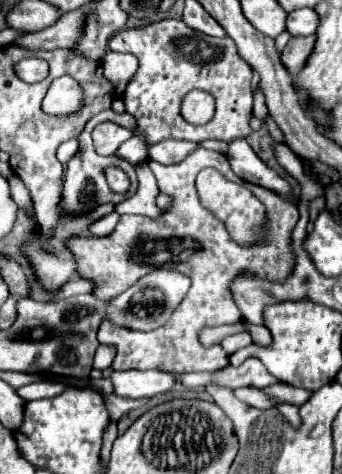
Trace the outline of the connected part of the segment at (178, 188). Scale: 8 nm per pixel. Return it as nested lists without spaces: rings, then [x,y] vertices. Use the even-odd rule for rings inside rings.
[[[196,149],[192,155],[188,155],[182,163],[176,165],[162,165],[158,161],[148,161],[150,169],[157,180],[162,193],[172,195],[174,203],[172,209],[164,213],[160,219],[148,219],[148,217],[136,217],[136,215],[122,215],[116,229],[108,237],[72,237],[68,241],[68,247],[76,255],[78,261],[78,275],[96,281],[94,295],[108,301],[128,287],[132,287],[142,275],[148,275],[154,267],[156,269],[176,269],[186,273],[192,279],[192,287],[188,295],[182,299],[182,303],[172,313],[172,319],[150,333],[130,331],[118,325],[112,325],[110,321],[102,321],[100,325],[100,343],[116,347],[114,363],[110,365],[114,371],[126,371],[126,369],[158,369],[158,371],[170,371],[170,373],[188,373],[193,371],[216,371],[228,365],[228,355],[220,345],[204,347],[200,343],[200,331],[204,327],[218,327],[218,325],[232,325],[242,319],[242,313],[238,311],[230,285],[238,275],[256,275],[262,281],[286,281],[290,275],[296,255],[292,251],[292,229],[298,223],[298,207],[292,203],[278,199],[276,193],[250,185],[242,179],[238,179],[230,171],[230,163],[226,155],[210,149]],[[204,167],[214,167],[222,175],[232,177],[236,183],[248,185],[248,189],[254,189],[256,197],[266,205],[268,209],[268,233],[266,239],[250,249],[244,249],[232,241],[228,235],[224,223],[216,219],[206,207],[202,207],[194,179],[198,171]]]

